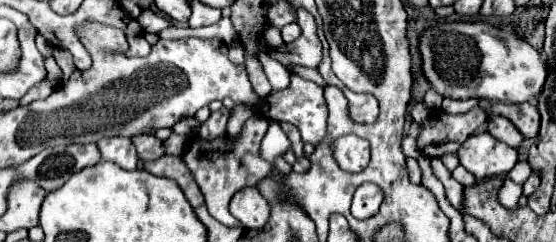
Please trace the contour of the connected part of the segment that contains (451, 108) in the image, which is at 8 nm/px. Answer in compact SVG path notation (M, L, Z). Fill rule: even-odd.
M446 98L446 100L442 102L442 112L446 112L446 114L466 114L466 112L470 112L476 104L478 104L476 100L466 100L466 102L462 102L462 100L450 100L450 98Z

